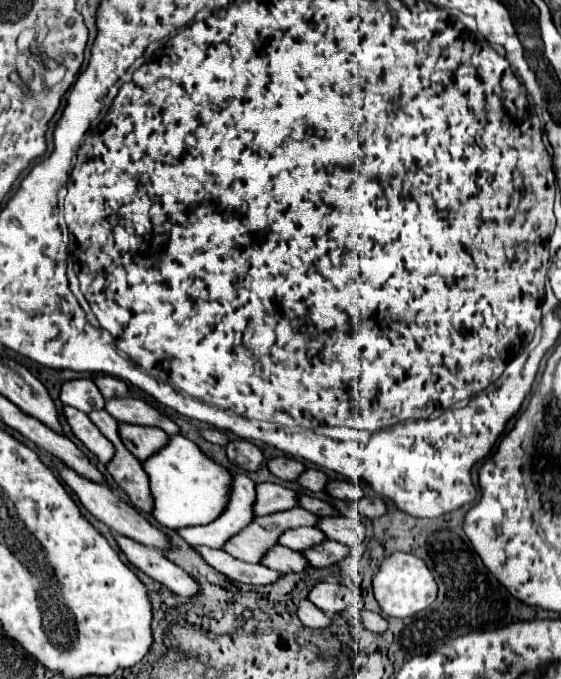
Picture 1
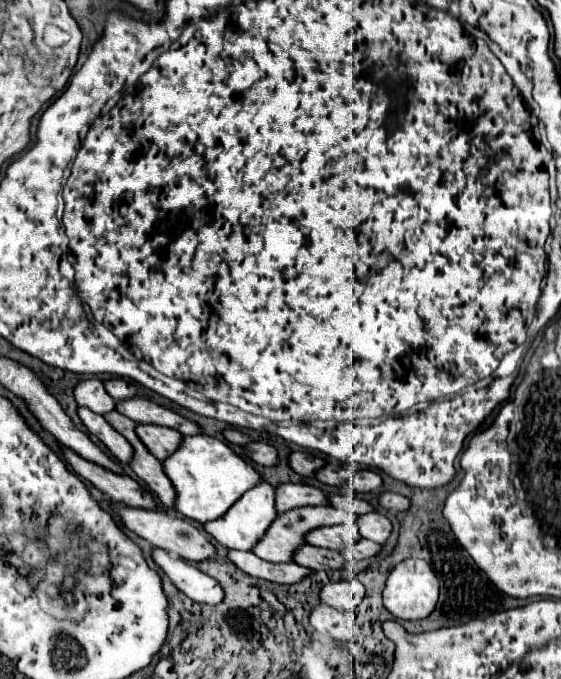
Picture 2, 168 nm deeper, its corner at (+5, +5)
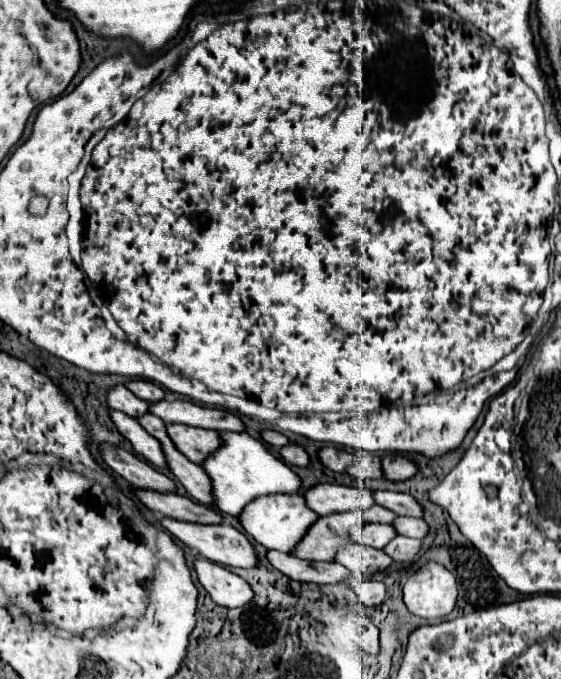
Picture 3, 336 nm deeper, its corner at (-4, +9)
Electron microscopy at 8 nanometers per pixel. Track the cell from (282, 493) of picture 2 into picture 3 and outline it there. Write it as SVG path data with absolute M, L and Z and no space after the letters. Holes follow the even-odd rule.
M315 485L305 493L307 505L319 515L345 513L345 511L365 511L373 501L373 491L361 487L345 487L345 485Z

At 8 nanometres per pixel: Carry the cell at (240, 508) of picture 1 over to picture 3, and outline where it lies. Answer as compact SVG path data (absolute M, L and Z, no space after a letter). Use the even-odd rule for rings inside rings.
M295 493L293 497L285 495L261 497L261 501L253 501L253 505L249 505L249 509L245 509L245 513L241 513L239 519L247 535L251 535L263 547L291 553L299 545L299 541L307 535L309 527L319 519L319 515L307 507L303 495Z

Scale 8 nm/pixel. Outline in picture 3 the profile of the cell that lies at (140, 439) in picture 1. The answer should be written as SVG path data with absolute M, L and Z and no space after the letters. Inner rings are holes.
M169 425L169 437L177 445L177 449L189 457L189 461L199 463L205 461L211 453L221 447L221 435L213 429L199 429L189 425Z

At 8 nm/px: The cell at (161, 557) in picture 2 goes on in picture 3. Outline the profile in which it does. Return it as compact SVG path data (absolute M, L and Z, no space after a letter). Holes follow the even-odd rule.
M197 559L195 571L197 571L199 583L205 587L205 591L211 595L211 599L217 605L243 607L243 605L249 605L255 595L251 585L245 579L231 573L227 567L211 563L209 559Z

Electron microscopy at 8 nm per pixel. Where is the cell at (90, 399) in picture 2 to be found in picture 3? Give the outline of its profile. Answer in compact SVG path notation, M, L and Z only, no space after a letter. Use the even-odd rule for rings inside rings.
M117 385L109 391L107 395L107 401L109 401L109 407L111 409L117 409L117 411L123 411L131 417L141 417L145 413L149 413L149 401L143 401L139 397L135 397L125 385Z

